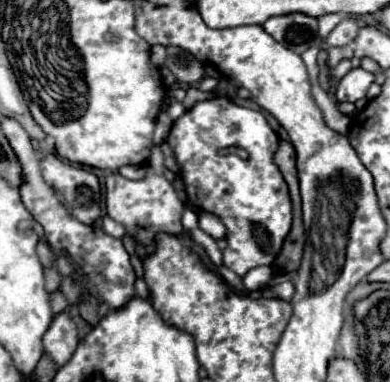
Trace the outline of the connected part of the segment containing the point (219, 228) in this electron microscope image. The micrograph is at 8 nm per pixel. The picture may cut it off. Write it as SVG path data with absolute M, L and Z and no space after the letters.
M204 212L198 224L200 224L200 228L202 228L208 236L212 236L214 240L220 240L220 238L226 236L226 226L222 224L222 220L220 220L218 216L214 216L214 214L210 214L210 212Z

